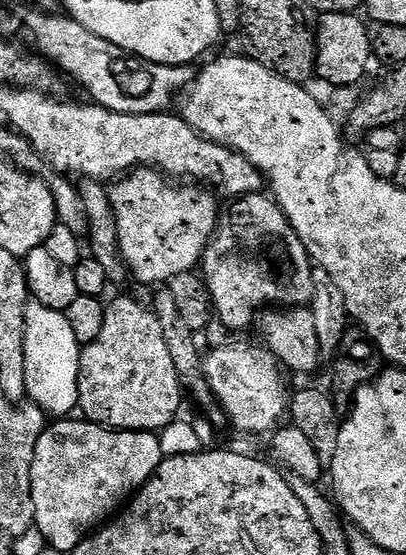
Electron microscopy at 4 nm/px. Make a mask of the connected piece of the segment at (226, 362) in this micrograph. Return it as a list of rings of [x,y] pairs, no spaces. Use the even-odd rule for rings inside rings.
[[[264,346],[221,347],[210,355],[208,352],[203,370],[209,380],[210,391],[235,426],[245,431],[269,433],[286,418],[287,391],[285,395],[285,379],[281,376],[283,368],[273,352]]]

